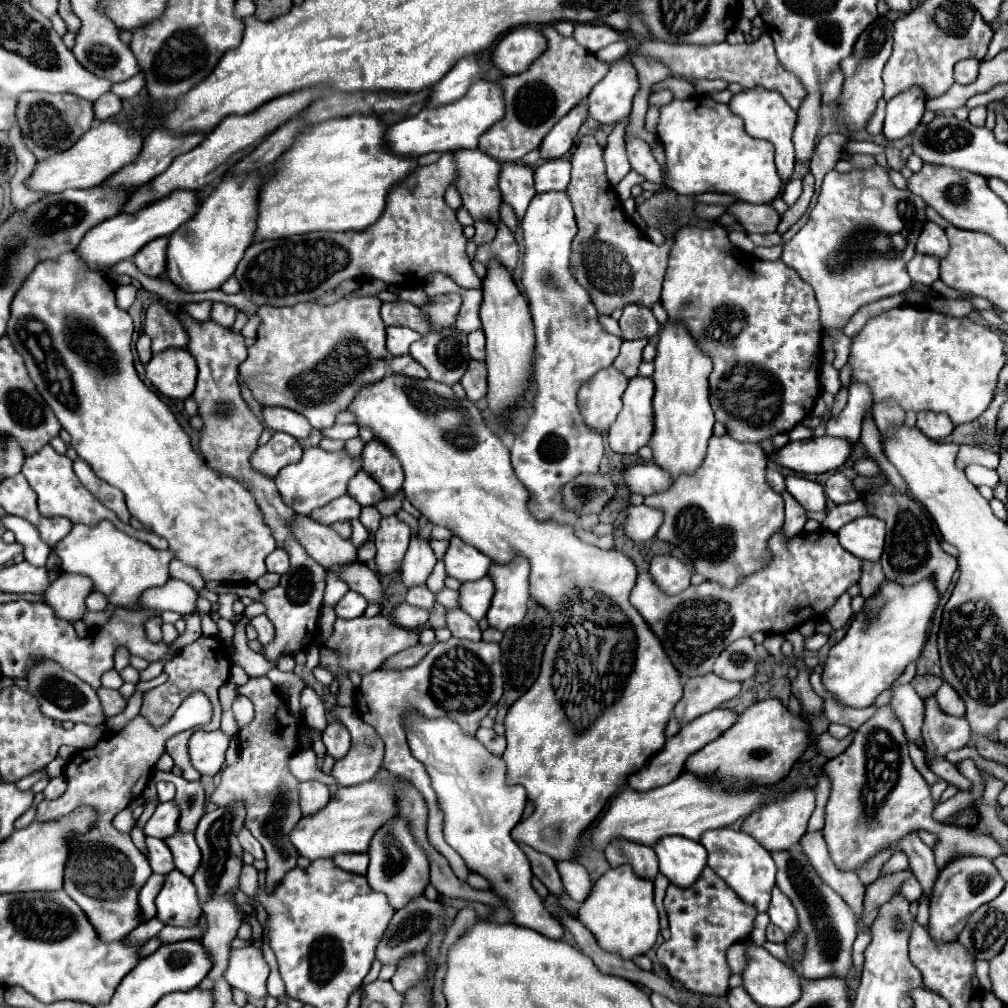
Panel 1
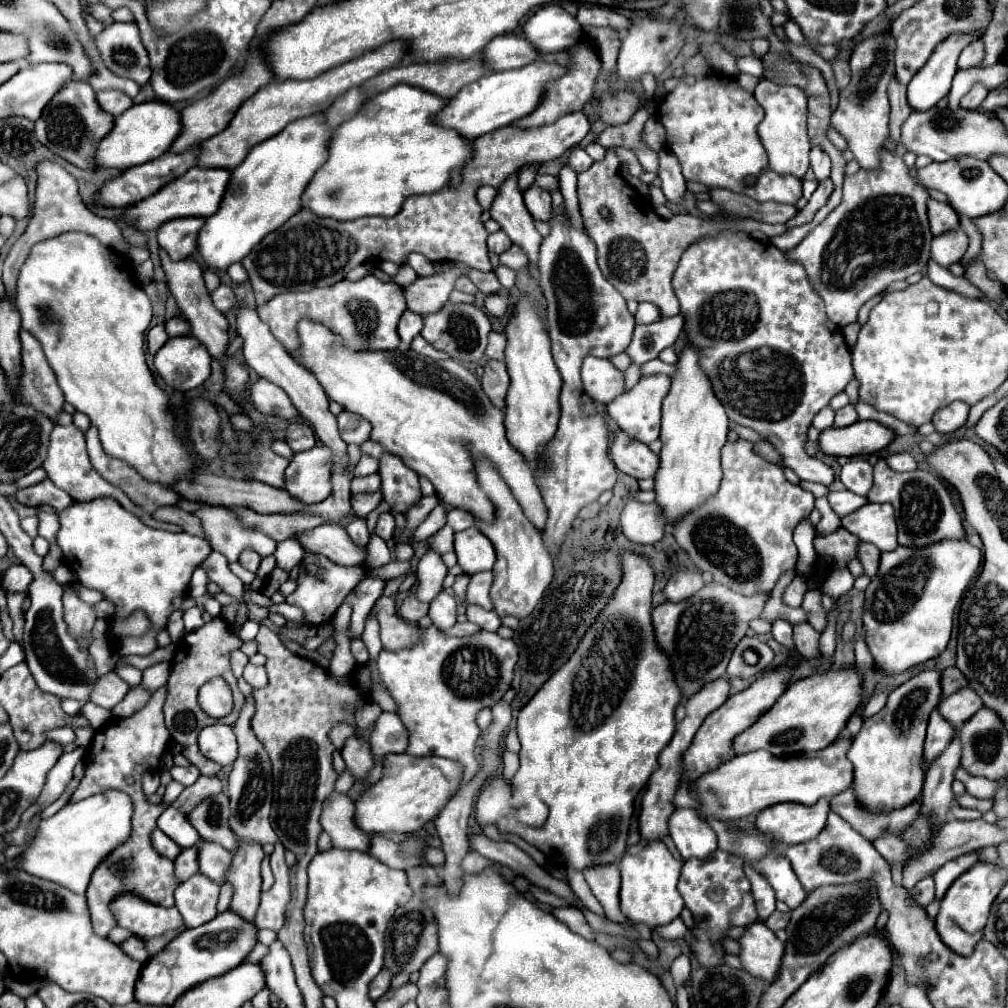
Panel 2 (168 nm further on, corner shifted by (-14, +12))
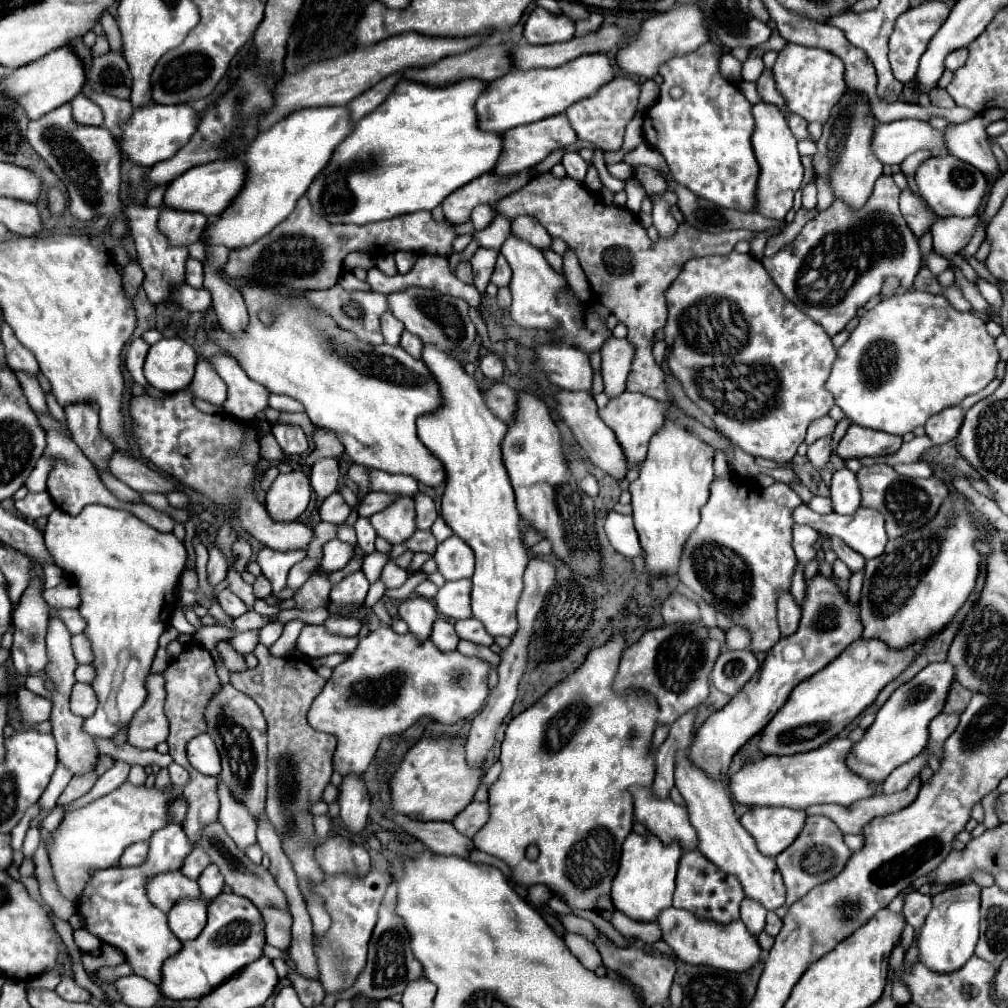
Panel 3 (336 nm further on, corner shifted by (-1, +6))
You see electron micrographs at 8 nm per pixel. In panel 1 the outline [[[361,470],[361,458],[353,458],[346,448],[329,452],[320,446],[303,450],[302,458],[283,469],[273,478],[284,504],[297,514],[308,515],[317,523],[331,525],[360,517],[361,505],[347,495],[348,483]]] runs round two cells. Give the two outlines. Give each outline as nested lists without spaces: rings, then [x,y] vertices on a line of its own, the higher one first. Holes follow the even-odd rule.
[[[312,446],[303,450],[302,458],[283,469],[273,478],[280,498],[284,504],[297,514],[308,515],[319,508],[328,505],[333,499],[347,495],[348,483],[352,476],[361,470],[361,458],[353,458],[346,448],[329,452],[320,446]]]
[[[344,495],[333,499],[328,505],[312,511],[310,518],[317,523],[328,525],[337,522],[349,522],[359,518],[362,509],[356,500],[349,497],[349,495]]]

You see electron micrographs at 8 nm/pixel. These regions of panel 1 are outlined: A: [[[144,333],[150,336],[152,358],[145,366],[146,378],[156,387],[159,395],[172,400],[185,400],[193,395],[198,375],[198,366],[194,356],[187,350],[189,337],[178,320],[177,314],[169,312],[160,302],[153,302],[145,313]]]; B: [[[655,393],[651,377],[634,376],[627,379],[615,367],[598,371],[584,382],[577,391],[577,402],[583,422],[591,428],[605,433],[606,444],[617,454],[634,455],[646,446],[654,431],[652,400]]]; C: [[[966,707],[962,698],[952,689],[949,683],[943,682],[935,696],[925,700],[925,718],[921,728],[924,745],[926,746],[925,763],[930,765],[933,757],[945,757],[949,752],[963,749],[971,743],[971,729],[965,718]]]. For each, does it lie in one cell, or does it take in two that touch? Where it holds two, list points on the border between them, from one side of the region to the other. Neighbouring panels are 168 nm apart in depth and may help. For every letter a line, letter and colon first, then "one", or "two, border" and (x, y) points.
A: two, border (186, 348), (170, 347), (153, 354)
B: two, border (629, 379), (621, 395), (620, 402), (622, 406), (619, 413), (605, 433)
C: two, border (935, 696), (937, 706), (941, 710), (947, 714), (964, 717)

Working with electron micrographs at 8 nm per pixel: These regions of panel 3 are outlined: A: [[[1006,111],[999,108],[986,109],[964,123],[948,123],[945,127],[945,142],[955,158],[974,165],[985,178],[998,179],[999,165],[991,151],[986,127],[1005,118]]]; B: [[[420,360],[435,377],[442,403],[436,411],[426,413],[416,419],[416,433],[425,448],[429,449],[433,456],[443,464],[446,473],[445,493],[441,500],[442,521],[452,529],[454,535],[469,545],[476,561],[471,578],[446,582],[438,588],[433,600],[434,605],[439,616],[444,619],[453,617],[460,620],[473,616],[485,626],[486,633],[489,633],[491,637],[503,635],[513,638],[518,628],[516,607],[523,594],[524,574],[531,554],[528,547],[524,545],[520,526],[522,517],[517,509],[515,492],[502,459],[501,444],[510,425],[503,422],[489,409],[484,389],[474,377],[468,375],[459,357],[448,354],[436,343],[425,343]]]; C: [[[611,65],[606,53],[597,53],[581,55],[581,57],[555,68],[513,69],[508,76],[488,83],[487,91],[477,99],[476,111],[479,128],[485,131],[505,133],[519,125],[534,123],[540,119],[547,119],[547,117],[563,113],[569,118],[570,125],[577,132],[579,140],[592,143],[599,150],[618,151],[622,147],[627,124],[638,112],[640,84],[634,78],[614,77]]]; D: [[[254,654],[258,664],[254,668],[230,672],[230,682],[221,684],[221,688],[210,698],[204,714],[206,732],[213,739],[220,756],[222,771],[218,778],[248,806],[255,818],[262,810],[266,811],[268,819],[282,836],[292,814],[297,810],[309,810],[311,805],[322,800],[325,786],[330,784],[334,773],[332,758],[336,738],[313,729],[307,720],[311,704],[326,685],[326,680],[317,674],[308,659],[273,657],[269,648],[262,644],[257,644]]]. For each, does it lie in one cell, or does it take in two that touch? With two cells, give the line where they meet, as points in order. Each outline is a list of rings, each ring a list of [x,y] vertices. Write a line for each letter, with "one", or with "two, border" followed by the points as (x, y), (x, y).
A: one
B: two, border (470, 578), (469, 598), (470, 613), (472, 615)
C: two, border (614, 78), (606, 82), (592, 96), (575, 101), (564, 111), (565, 113)
D: two, border (229, 682), (244, 692), (260, 708), (267, 725), (267, 787), (264, 809)

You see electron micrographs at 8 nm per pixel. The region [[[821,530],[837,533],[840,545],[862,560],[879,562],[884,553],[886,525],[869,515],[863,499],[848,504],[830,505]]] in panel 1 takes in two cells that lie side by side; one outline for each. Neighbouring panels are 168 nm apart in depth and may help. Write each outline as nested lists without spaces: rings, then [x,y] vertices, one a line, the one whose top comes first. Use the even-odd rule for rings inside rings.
[[[863,499],[848,504],[830,505],[826,512],[826,518],[822,521],[821,530],[837,533],[843,525],[850,523],[858,517],[869,514]]]
[[[863,515],[837,531],[840,545],[862,560],[879,562],[884,553],[886,525],[884,520]]]

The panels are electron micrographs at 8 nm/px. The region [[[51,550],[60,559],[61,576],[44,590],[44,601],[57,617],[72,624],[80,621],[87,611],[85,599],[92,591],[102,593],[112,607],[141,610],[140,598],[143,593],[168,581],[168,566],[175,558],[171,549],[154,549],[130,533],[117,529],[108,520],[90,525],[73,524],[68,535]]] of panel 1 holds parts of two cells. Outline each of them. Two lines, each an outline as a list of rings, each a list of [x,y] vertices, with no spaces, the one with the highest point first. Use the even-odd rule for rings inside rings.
[[[108,520],[85,525],[75,523],[68,535],[51,548],[60,559],[61,574],[83,575],[92,580],[93,591],[106,597],[115,608],[141,610],[140,598],[146,590],[164,585],[170,575],[169,565],[175,554],[171,549],[157,550],[130,533],[117,529]]]
[[[63,573],[57,581],[49,584],[43,597],[57,617],[75,624],[87,611],[85,599],[92,591],[92,580],[88,577]]]

